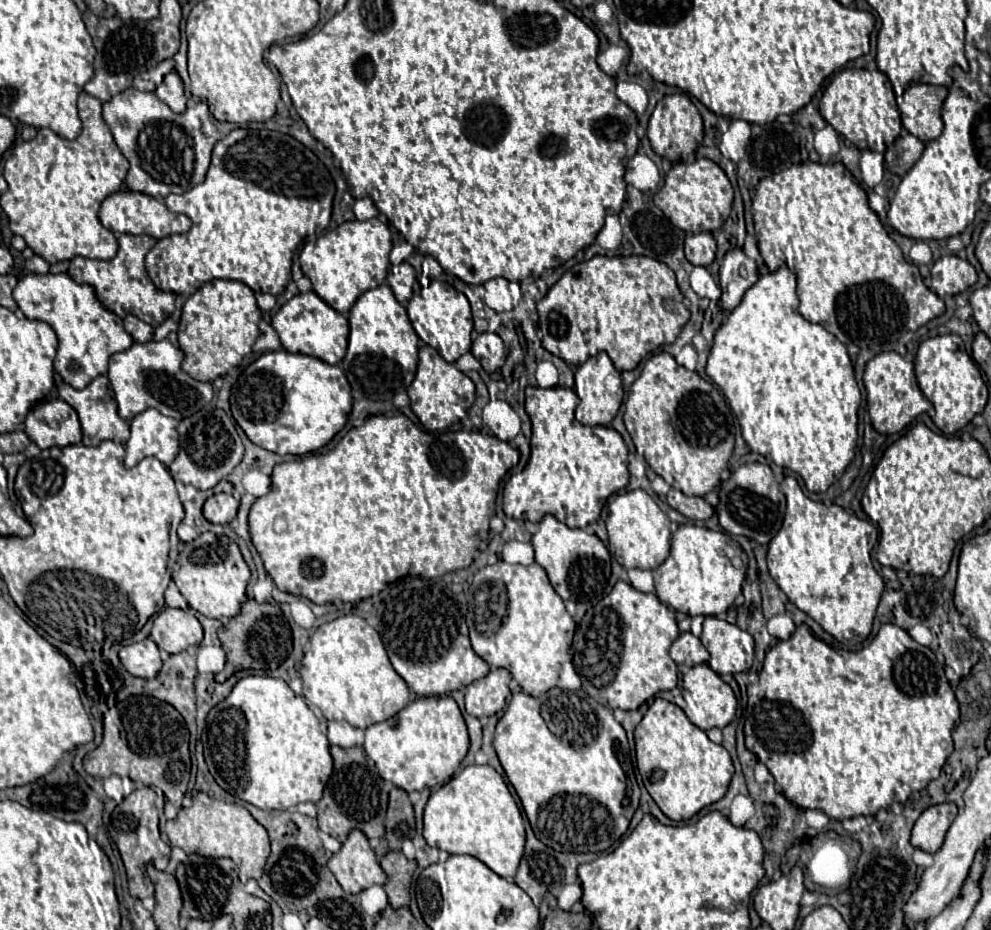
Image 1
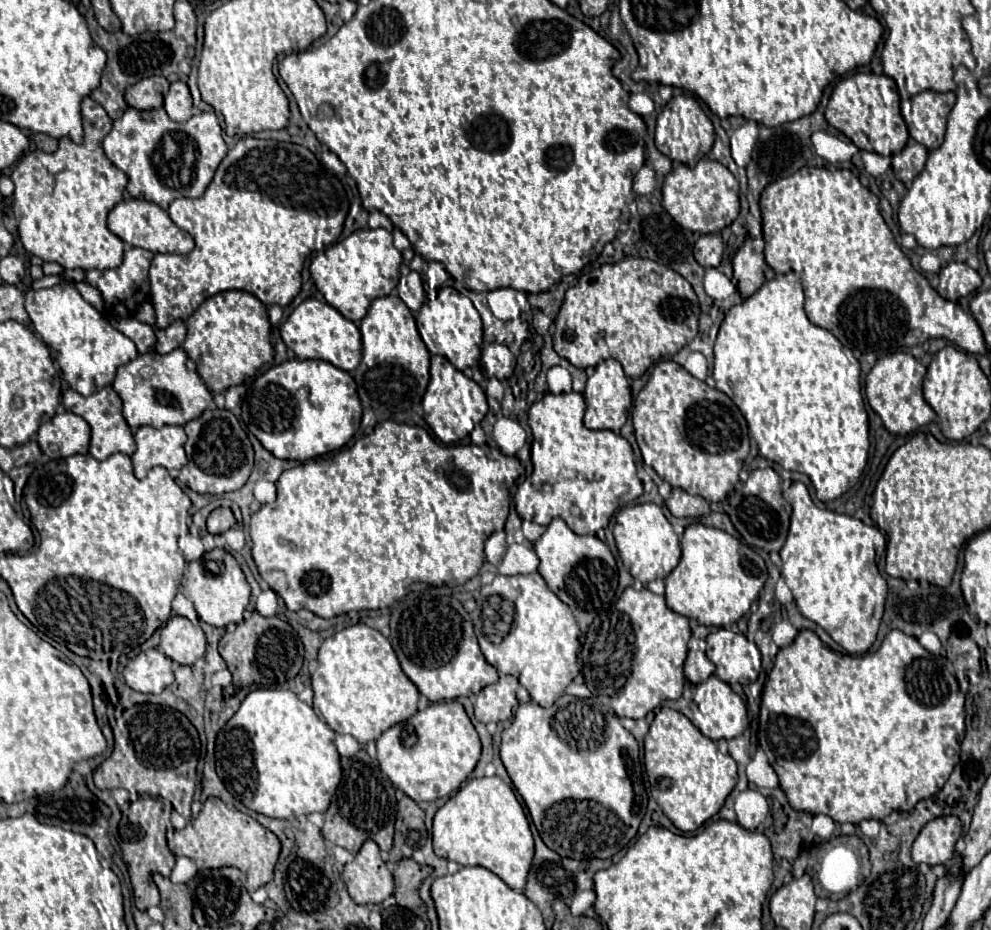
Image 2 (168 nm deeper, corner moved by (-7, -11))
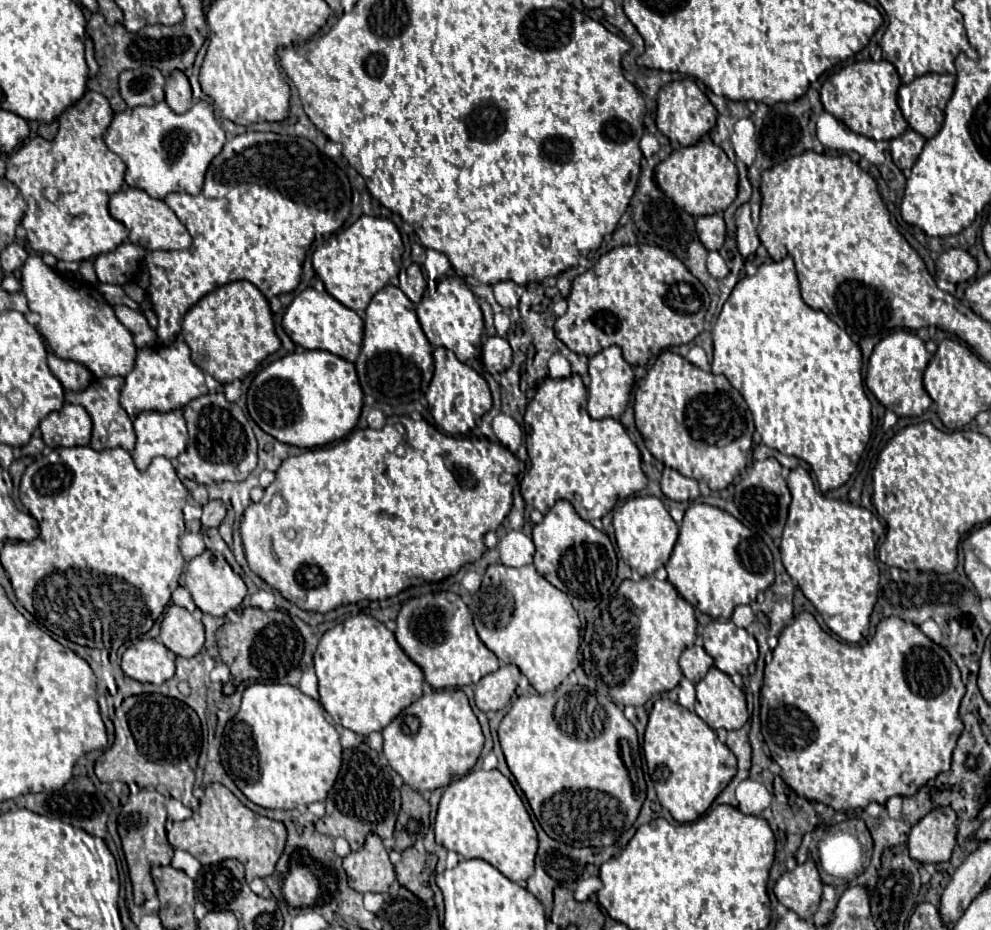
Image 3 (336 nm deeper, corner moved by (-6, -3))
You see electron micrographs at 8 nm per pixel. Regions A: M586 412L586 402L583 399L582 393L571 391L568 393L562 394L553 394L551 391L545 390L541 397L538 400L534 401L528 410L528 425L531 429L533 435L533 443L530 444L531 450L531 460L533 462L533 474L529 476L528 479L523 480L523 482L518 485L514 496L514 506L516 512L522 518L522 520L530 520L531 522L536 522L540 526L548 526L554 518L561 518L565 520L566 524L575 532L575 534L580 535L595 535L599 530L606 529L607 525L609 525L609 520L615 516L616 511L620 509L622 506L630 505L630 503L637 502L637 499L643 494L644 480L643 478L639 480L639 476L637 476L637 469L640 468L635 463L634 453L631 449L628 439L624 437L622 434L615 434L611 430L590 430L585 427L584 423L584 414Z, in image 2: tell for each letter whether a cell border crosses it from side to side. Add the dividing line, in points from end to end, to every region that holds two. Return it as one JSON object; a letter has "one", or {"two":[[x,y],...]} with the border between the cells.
{"A":"one"}

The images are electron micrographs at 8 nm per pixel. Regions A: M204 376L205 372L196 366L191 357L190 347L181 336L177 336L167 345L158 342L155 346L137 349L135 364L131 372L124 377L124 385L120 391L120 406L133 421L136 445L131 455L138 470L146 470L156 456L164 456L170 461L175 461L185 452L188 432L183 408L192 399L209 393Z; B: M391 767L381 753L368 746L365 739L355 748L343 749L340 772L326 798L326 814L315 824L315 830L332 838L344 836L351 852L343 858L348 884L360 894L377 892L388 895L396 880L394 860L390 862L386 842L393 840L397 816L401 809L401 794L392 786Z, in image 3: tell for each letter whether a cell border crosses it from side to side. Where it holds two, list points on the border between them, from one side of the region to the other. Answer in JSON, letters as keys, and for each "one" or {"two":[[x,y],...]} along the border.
{"A":{"two":[[182,410],[173,409],[165,412],[142,411],[133,421]]},"B":{"two":[[385,842],[375,833],[371,832],[358,849],[351,851]]}}

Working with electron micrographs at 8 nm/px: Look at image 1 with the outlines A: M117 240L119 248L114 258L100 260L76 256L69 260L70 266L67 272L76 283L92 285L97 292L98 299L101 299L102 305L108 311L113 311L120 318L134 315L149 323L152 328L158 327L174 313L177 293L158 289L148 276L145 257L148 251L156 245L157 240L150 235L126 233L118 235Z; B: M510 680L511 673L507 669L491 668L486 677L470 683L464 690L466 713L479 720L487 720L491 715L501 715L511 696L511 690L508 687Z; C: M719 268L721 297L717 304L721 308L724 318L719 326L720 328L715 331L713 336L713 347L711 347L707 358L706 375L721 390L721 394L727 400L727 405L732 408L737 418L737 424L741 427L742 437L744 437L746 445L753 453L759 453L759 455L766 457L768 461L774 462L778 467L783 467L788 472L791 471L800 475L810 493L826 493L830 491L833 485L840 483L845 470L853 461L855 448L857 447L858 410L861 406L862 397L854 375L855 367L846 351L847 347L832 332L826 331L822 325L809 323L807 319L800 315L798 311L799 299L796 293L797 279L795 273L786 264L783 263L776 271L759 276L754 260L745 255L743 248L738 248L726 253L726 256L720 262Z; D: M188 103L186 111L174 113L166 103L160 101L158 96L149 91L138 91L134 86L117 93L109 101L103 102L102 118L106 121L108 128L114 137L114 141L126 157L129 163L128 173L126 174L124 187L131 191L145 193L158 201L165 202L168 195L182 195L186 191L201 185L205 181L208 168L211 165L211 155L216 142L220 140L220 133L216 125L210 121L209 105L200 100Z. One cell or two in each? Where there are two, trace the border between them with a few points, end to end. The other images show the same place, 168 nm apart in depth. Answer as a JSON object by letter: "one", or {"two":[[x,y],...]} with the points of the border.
{"A":"one","B":"one","C":{"two":[[759,276],[743,293],[739,303],[724,315]]},"D":"one"}

